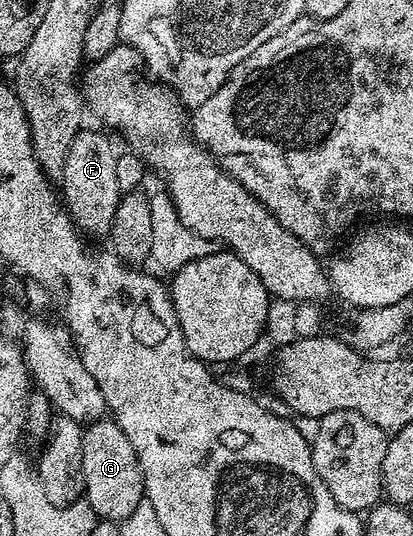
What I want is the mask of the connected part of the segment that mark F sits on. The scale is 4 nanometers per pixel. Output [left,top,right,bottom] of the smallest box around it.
[59,129,123,236]

